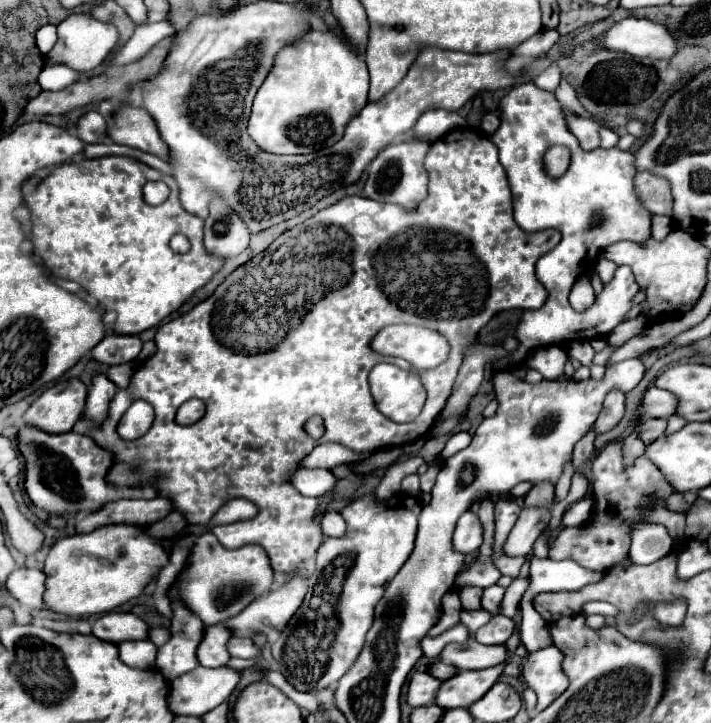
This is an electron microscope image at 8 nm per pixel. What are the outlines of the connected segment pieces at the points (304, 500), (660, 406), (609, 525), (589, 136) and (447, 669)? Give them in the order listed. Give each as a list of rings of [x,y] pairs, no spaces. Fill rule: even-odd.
[[[459,127],[459,129],[453,129],[449,131],[445,137],[437,139],[437,143],[433,141],[427,155],[425,155],[425,171],[429,175],[429,197],[419,203],[419,207],[411,213],[407,211],[401,211],[401,207],[395,207],[395,205],[383,205],[383,203],[375,203],[371,199],[365,199],[365,197],[343,197],[341,201],[337,201],[335,205],[327,207],[327,209],[321,209],[317,215],[313,215],[311,219],[307,219],[305,223],[285,231],[281,237],[277,237],[263,253],[255,255],[251,261],[247,261],[245,265],[237,267],[217,289],[215,293],[201,301],[199,305],[195,305],[189,313],[165,323],[159,327],[157,335],[155,335],[155,343],[157,343],[157,353],[147,359],[143,363],[143,367],[133,375],[133,383],[127,391],[117,391],[115,399],[111,401],[111,407],[109,407],[109,419],[103,421],[101,425],[95,425],[95,423],[87,423],[87,419],[79,419],[77,425],[73,427],[73,431],[77,433],[85,433],[85,435],[91,435],[95,439],[95,443],[99,443],[103,449],[107,451],[113,451],[115,453],[115,465],[111,467],[109,471],[109,481],[115,483],[115,485],[139,485],[139,483],[147,483],[147,481],[153,481],[155,487],[159,489],[159,495],[163,497],[169,497],[173,501],[173,507],[177,511],[181,511],[189,523],[207,523],[213,513],[229,499],[233,497],[243,497],[243,499],[249,499],[253,501],[257,507],[259,507],[259,515],[253,517],[251,521],[237,521],[237,523],[229,523],[229,525],[221,525],[221,527],[213,527],[211,533],[219,539],[219,543],[225,547],[225,549],[237,549],[237,547],[243,547],[243,545],[249,545],[249,543],[255,543],[255,545],[261,545],[269,559],[271,559],[271,567],[275,571],[293,571],[297,569],[297,565],[305,559],[311,559],[315,557],[315,551],[319,547],[319,543],[325,539],[321,527],[313,525],[313,519],[315,511],[317,509],[317,499],[309,499],[309,497],[303,497],[296,489],[293,489],[291,485],[287,485],[291,473],[295,471],[299,459],[303,459],[305,455],[309,455],[315,447],[315,439],[311,439],[305,431],[303,431],[303,425],[305,421],[311,417],[311,415],[321,415],[325,419],[325,435],[319,439],[323,443],[341,443],[343,447],[355,451],[355,453],[367,453],[367,451],[379,451],[381,447],[395,447],[395,445],[407,445],[407,443],[413,443],[417,441],[419,437],[425,437],[431,427],[435,425],[435,419],[439,415],[439,411],[443,411],[445,403],[447,403],[447,397],[451,395],[453,389],[453,383],[457,377],[457,371],[459,371],[459,365],[463,361],[463,349],[467,347],[467,343],[471,339],[475,339],[479,335],[479,331],[487,325],[487,321],[499,313],[501,309],[539,309],[545,299],[547,299],[547,291],[545,287],[537,281],[535,277],[535,263],[541,255],[545,255],[547,251],[551,251],[553,247],[557,247],[557,241],[559,241],[559,231],[555,229],[545,229],[545,231],[539,231],[539,233],[523,233],[517,223],[513,221],[513,207],[511,207],[511,191],[509,191],[509,185],[507,185],[507,175],[505,175],[505,169],[503,165],[499,163],[499,157],[497,157],[497,147],[495,143],[491,143],[487,137],[479,137],[483,135],[481,131],[477,129],[471,129],[471,127]],[[395,323],[411,323],[411,325],[421,325],[421,327],[427,327],[427,329],[433,329],[437,333],[443,333],[445,339],[449,341],[451,345],[451,351],[449,351],[449,359],[439,366],[435,367],[433,371],[421,371],[419,373],[421,382],[427,391],[427,398],[423,406],[421,415],[411,421],[411,423],[405,423],[405,425],[395,425],[395,421],[387,419],[383,413],[379,413],[379,409],[375,409],[375,403],[373,403],[373,397],[369,393],[369,383],[367,383],[367,375],[369,371],[381,363],[381,361],[387,361],[387,363],[393,363],[393,365],[399,365],[403,369],[411,370],[413,366],[407,361],[401,361],[397,357],[389,357],[389,355],[381,355],[377,351],[371,349],[371,341],[373,337],[387,325],[395,325]],[[133,399],[145,399],[149,401],[153,407],[155,407],[155,421],[151,425],[151,429],[145,433],[145,437],[139,437],[135,441],[125,441],[119,437],[117,433],[117,425],[123,417],[123,413],[129,408]],[[189,399],[201,399],[207,407],[203,419],[199,419],[197,423],[193,425],[179,425],[175,421],[175,413],[177,409],[189,401]]]
[[[651,387],[643,397],[643,417],[663,417],[669,419],[675,413],[677,401],[675,397],[659,387]]]
[[[611,443],[593,459],[591,473],[593,473],[593,497],[595,497],[593,519],[585,527],[565,527],[555,539],[553,547],[549,549],[549,559],[555,561],[571,559],[585,569],[607,571],[629,553],[629,533],[631,533],[629,525],[635,521],[661,523],[669,529],[669,535],[675,541],[683,539],[685,515],[663,509],[663,501],[667,495],[673,493],[673,487],[663,479],[657,467],[651,467],[651,461],[647,457],[639,457],[633,467],[623,469],[621,443]]]
[[[567,113],[567,119],[569,119],[569,131],[579,139],[581,149],[591,151],[599,147],[599,131],[597,131],[599,123],[595,119],[581,119],[569,113]]]
[[[435,661],[431,667],[429,667],[429,675],[433,675],[435,679],[441,679],[441,681],[445,681],[445,679],[449,679],[451,675],[455,675],[455,667],[451,667],[451,665],[445,665],[445,663],[441,663],[441,661]]]

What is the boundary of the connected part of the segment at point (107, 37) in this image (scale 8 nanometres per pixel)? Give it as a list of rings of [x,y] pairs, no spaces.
[[[71,13],[65,21],[61,21],[57,25],[57,35],[59,35],[59,39],[57,39],[55,47],[45,55],[45,65],[65,63],[71,69],[83,71],[83,73],[99,67],[119,41],[119,33],[115,31],[113,25],[101,23],[95,17],[91,17],[89,13]]]

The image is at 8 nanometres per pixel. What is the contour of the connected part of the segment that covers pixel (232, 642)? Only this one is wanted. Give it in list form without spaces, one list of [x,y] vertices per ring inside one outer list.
[[[229,637],[227,651],[231,657],[241,657],[241,659],[251,659],[259,655],[259,647],[255,647],[253,641],[245,637]]]

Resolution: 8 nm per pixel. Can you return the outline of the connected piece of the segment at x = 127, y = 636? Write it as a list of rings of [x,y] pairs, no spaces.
[[[107,613],[93,623],[93,635],[109,641],[143,641],[149,635],[149,627],[133,613]]]

